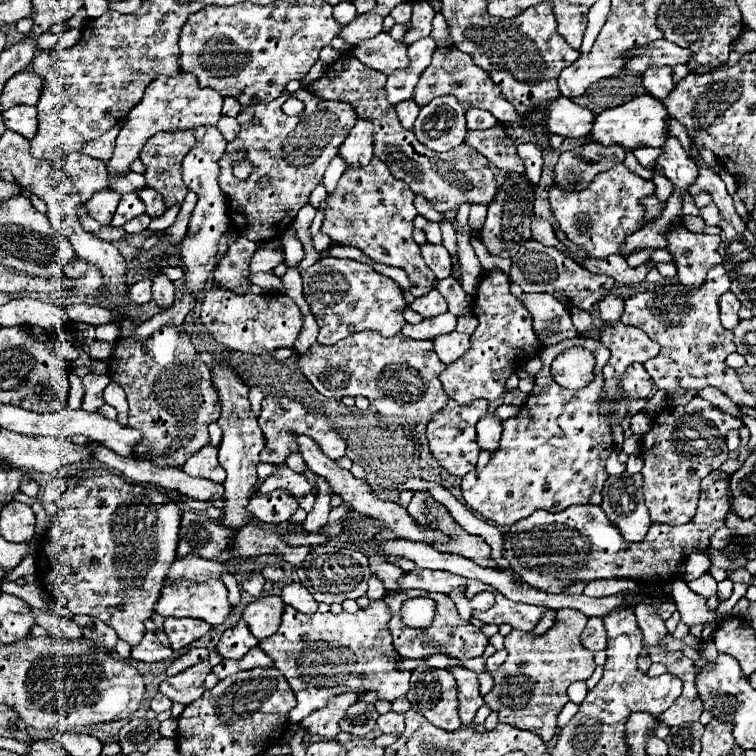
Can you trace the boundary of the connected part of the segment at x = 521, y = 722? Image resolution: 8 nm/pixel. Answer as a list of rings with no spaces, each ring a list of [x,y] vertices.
[[[574,608],[556,610],[556,624],[542,636],[512,630],[506,636],[506,662],[492,674],[494,688],[484,696],[486,706],[498,714],[498,720],[514,728],[530,730],[550,742],[556,734],[556,718],[568,702],[568,686],[576,680],[588,680],[596,668],[592,652],[582,648],[580,632],[588,616]]]

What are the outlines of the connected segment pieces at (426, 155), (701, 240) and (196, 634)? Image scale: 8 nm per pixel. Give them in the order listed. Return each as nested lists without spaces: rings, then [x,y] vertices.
[[[348,54],[336,60],[326,74],[312,82],[308,86],[310,92],[318,94],[324,100],[344,100],[354,106],[358,116],[368,118],[374,122],[374,156],[378,156],[386,166],[392,170],[392,174],[404,182],[410,184],[412,192],[424,194],[434,210],[446,212],[450,208],[458,208],[462,202],[478,202],[488,204],[496,196],[496,180],[490,170],[490,164],[480,152],[476,152],[468,144],[460,144],[452,148],[452,152],[432,152],[430,148],[424,148],[416,140],[416,134],[412,130],[404,130],[398,122],[394,106],[386,102],[384,96],[384,80],[386,74],[376,72],[374,68],[368,68],[356,56]]]
[[[676,226],[668,232],[668,248],[676,260],[678,280],[682,286],[700,288],[712,266],[722,262],[718,254],[720,236],[694,234],[684,226]]]
[[[166,618],[164,622],[164,632],[174,650],[180,650],[190,642],[202,638],[210,628],[212,626],[208,622],[196,618]]]

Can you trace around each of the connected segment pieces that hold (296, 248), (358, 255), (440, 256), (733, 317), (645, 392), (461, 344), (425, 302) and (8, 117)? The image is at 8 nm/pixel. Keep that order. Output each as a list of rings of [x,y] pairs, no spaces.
[[[288,226],[284,236],[280,236],[282,246],[284,246],[284,256],[286,256],[286,266],[296,266],[304,258],[304,248],[302,242],[294,230],[294,226]]]
[[[334,244],[334,246],[328,246],[322,256],[334,256],[334,258],[352,258],[352,260],[358,260],[358,262],[366,262],[366,264],[372,264],[372,260],[368,256],[364,256],[358,248],[352,248],[352,246],[340,246],[340,244]]]
[[[424,244],[422,246],[422,258],[426,266],[436,274],[438,280],[448,278],[452,274],[450,266],[450,254],[444,246],[434,246],[434,244]]]
[[[726,292],[724,296],[720,296],[720,320],[726,330],[734,330],[736,324],[740,322],[738,318],[740,306],[742,306],[740,300],[732,292]]]
[[[632,364],[628,366],[626,372],[626,380],[622,382],[624,390],[628,390],[629,400],[650,398],[652,392],[652,378],[648,376],[648,372],[644,370],[642,364]]]
[[[450,332],[444,336],[434,338],[434,352],[444,364],[458,360],[470,348],[470,336],[460,332]]]
[[[432,288],[428,294],[416,298],[416,300],[410,304],[410,308],[416,310],[418,314],[422,314],[424,318],[432,318],[432,316],[438,316],[438,314],[442,314],[442,312],[448,310],[444,296],[442,296],[436,288]]]
[[[12,106],[8,108],[4,114],[4,124],[8,130],[18,132],[22,136],[26,136],[28,140],[34,138],[36,130],[38,130],[38,118],[36,118],[36,108],[34,106]]]

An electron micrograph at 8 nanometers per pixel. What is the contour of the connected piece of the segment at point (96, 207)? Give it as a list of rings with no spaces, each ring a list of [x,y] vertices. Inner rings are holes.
[[[108,188],[96,192],[88,202],[86,202],[86,210],[88,214],[98,220],[100,224],[110,224],[112,222],[112,216],[116,212],[116,206],[118,206],[118,200],[120,200],[120,194],[118,192],[108,192]]]

